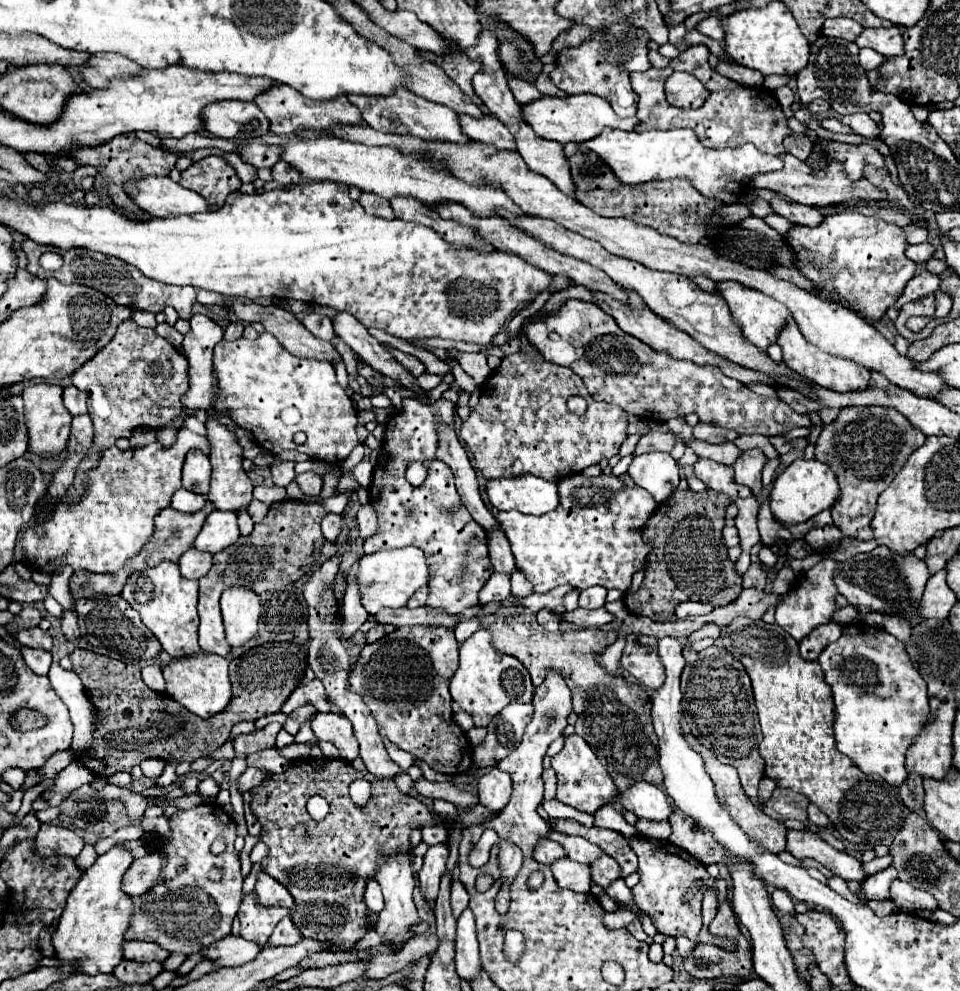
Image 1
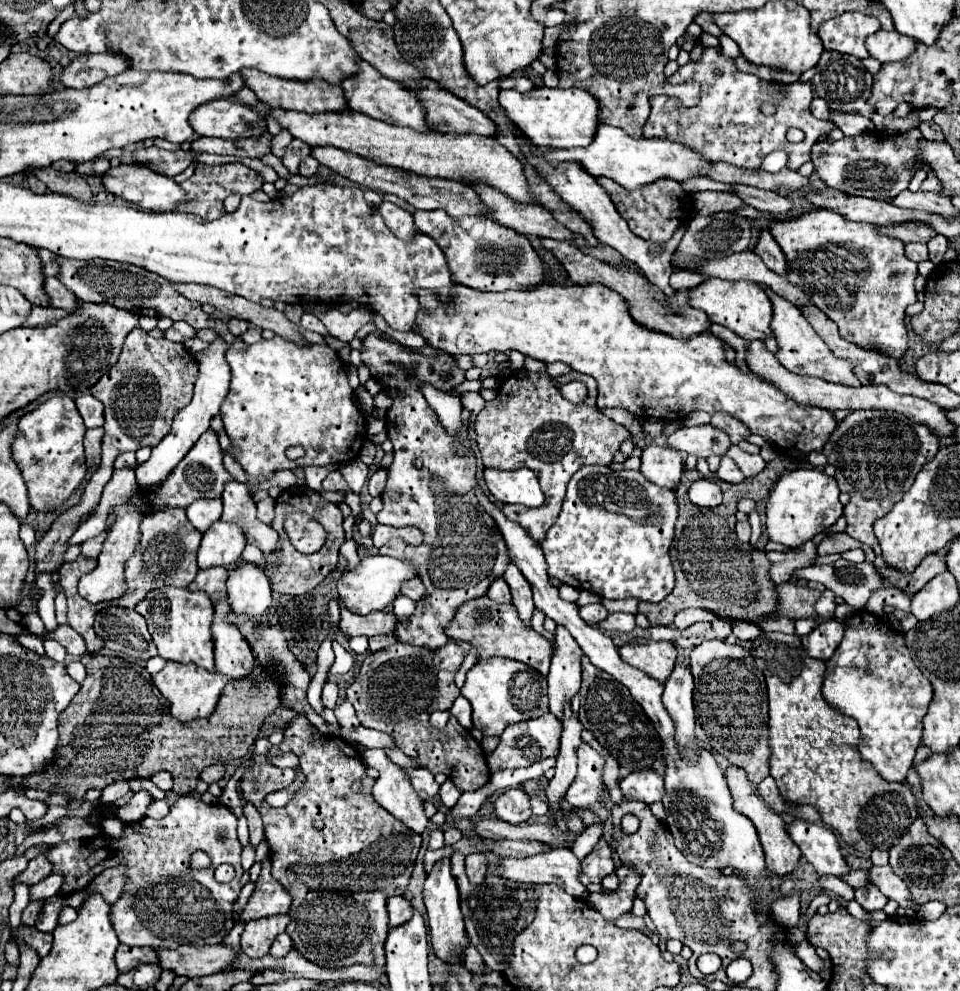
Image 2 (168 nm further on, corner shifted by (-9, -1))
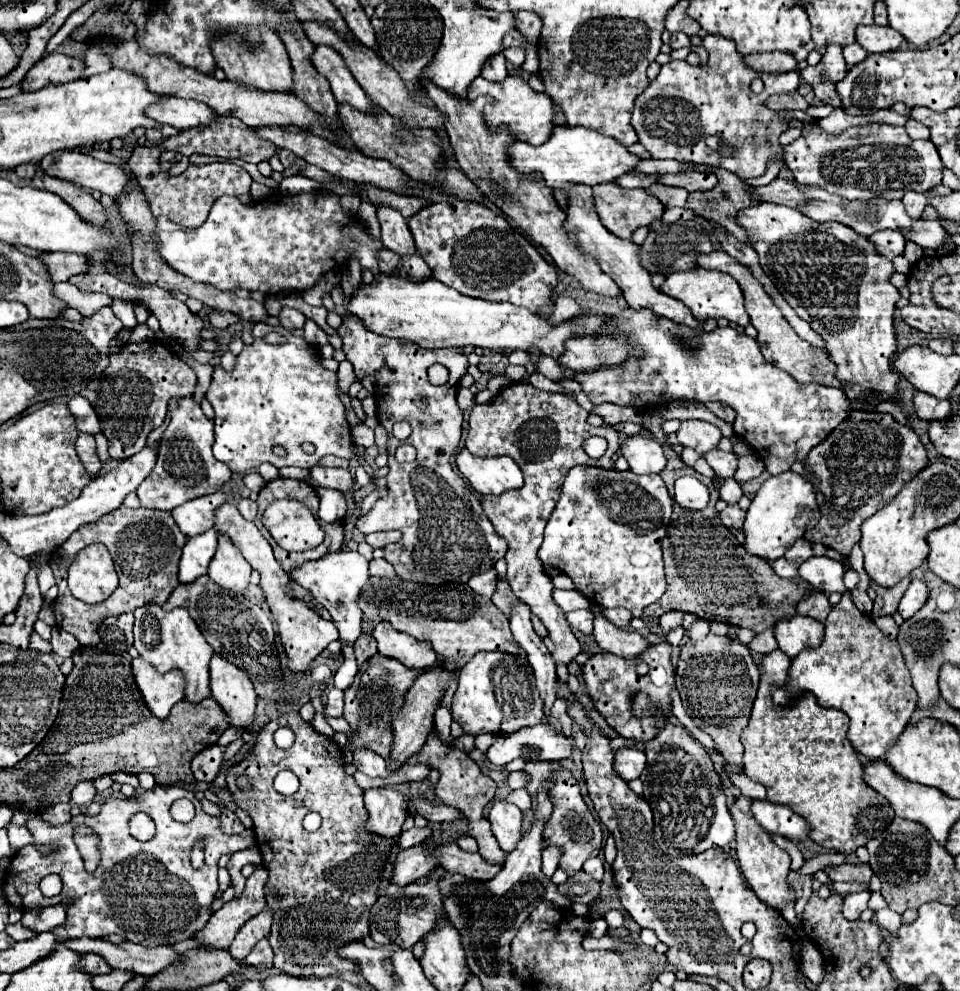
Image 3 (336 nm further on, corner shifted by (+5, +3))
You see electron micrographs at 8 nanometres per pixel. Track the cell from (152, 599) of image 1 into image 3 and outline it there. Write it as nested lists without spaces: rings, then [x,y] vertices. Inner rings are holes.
[[[144,605],[134,611],[134,647],[148,661],[156,667],[158,673],[168,673],[172,669],[180,669],[186,679],[186,701],[200,703],[200,699],[210,697],[208,687],[208,663],[212,657],[212,647],[206,643],[202,633],[198,631],[196,623],[188,615],[188,609],[178,607],[174,611],[164,611],[160,605]]]

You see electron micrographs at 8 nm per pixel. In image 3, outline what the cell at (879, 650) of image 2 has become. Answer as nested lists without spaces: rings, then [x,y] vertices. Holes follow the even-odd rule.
[[[851,592],[844,593],[840,603],[830,611],[826,623],[824,623],[824,641],[816,649],[806,649],[804,653],[796,655],[792,659],[792,665],[788,669],[788,679],[784,687],[772,689],[772,703],[776,705],[776,711],[788,707],[788,701],[794,701],[804,691],[810,691],[816,695],[818,705],[822,707],[834,707],[844,711],[850,717],[850,729],[848,739],[852,747],[866,757],[868,761],[884,759],[888,747],[898,739],[898,735],[904,731],[904,727],[910,721],[910,715],[916,709],[916,691],[912,687],[910,671],[904,665],[904,657],[900,651],[900,645],[894,639],[888,639],[874,621],[864,615],[856,605],[852,603]]]

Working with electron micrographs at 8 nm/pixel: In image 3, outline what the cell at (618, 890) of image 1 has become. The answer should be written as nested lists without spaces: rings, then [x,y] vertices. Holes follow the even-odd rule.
[[[590,857],[586,863],[584,863],[584,871],[586,873],[590,873],[594,879],[602,879],[602,871],[604,871],[604,867],[602,867],[602,859],[600,857]]]

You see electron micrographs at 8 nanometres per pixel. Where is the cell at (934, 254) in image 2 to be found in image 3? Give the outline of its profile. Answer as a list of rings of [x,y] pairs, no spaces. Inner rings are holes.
[[[906,243],[906,247],[904,247],[904,257],[910,261],[910,263],[916,263],[920,257],[924,257],[924,251],[922,251],[922,247],[918,247],[916,243]]]

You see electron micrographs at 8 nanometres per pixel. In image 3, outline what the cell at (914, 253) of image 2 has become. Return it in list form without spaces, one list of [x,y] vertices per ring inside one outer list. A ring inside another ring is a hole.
[[[886,229],[886,231],[876,231],[874,235],[868,237],[868,241],[876,247],[878,255],[884,255],[884,257],[890,259],[890,261],[892,261],[894,257],[902,255],[904,243],[906,243],[906,239],[904,239],[898,231],[890,231],[890,229]]]

